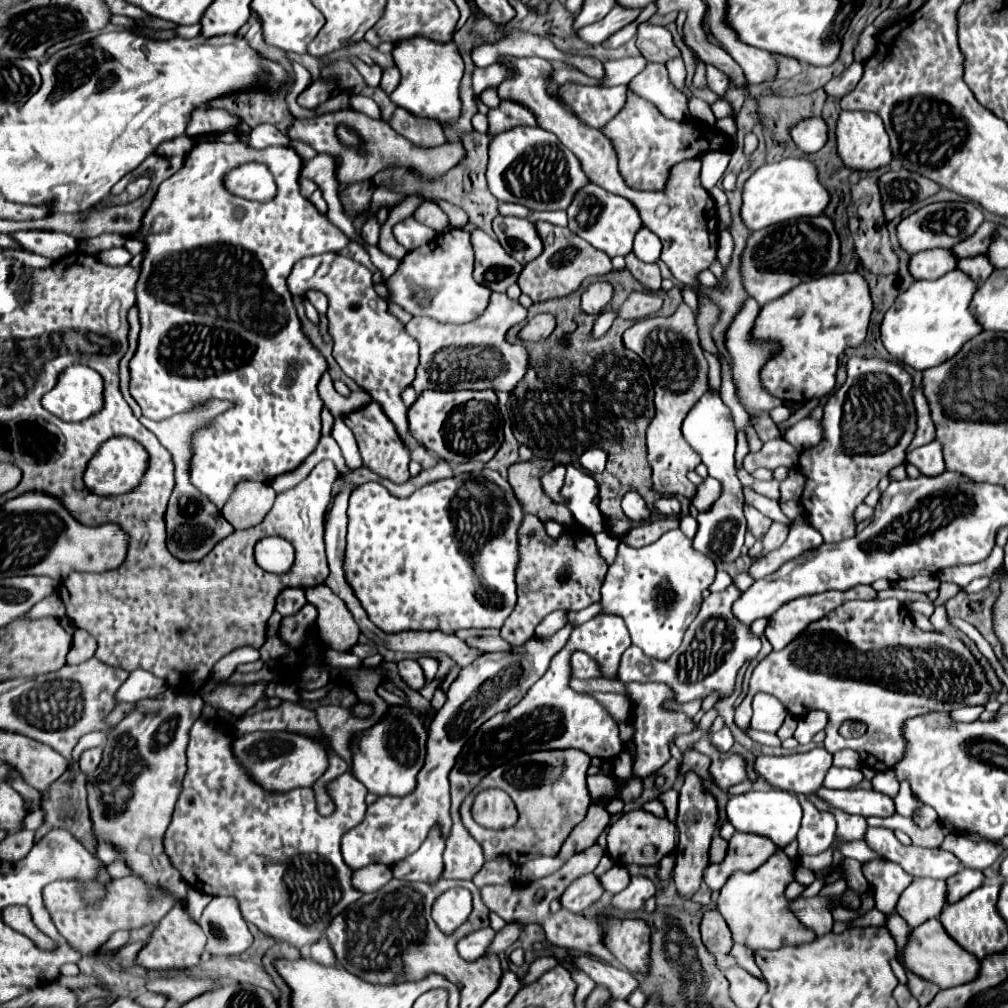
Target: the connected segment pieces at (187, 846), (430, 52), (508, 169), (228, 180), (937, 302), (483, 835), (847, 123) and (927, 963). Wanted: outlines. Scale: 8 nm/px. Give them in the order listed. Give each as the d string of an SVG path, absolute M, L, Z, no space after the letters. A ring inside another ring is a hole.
M197 720L194 722L193 728L191 728L191 734L189 734L189 746L187 746L187 776L183 780L183 792L177 800L177 806L175 806L175 812L173 812L173 820L165 832L165 852L169 854L173 866L181 872L183 880L205 892L205 894L211 894L211 896L233 896L237 898L239 902L239 908L243 912L243 918L247 922L253 922L263 934L279 940L279 942L287 942L295 948L305 948L305 946L311 946L315 944L323 932L327 930L327 924L331 924L331 920L343 912L349 904L353 904L355 900L359 900L359 896L363 896L363 892L359 892L357 888L353 888L351 884L351 876L353 876L353 870L343 862L343 856L339 852L339 842L341 842L341 836L353 828L355 824L359 824L365 816L365 794L367 794L367 788L357 782L357 778L351 774L351 770L347 770L343 774L343 796L339 798L333 798L335 800L335 812L327 818L319 816L317 810L315 810L315 798L311 796L311 788L295 788L291 792L283 792L283 794L267 794L263 788L259 788L245 772L243 768L237 764L237 760L233 758L233 752L231 752L231 742L233 742L233 736L229 734L221 734L217 732L217 724L215 722L201 722Z
M409 38L401 40L393 50L395 64L401 72L401 82L395 92L391 92L391 102L399 108L405 108L417 118L429 118L439 124L453 124L461 116L461 98L459 82L463 78L463 60L457 52L455 42L437 44L427 38Z
M519 126L493 136L489 144L487 184L499 202L521 204L529 210L567 210L575 192L589 180L581 170L575 154L571 154L557 136L539 126Z
M243 164L225 176L225 186L247 200L267 202L275 198L277 186L265 164Z
M951 270L937 280L915 280L901 292L881 322L881 342L901 364L927 370L953 358L959 348L981 332L979 322L967 310L977 284L961 270Z
M547 750L547 752L521 754L519 758L513 758L493 768L467 794L467 798L459 808L463 826L481 844L485 860L495 860L499 856L505 856L511 862L515 862L515 866L519 866L525 860L559 854L571 830L585 818L587 806L591 802L587 782L585 782L587 768L589 768L589 756L581 750ZM483 788L501 788L511 796L519 812L519 820L515 822L515 826L503 830L489 830L473 822L469 810L475 794Z
M841 112L837 120L835 136L837 136L837 154L847 168L853 168L859 172L871 172L891 162L889 136L883 128L883 122L873 112Z
M931 918L927 922L923 922L921 926L917 926L911 936L907 938L907 944L903 946L903 952L899 956L899 962L905 966L905 970L917 974L923 980L929 980L933 984L937 984L939 988L951 988L951 986L959 986L965 984L969 980L973 980L977 976L979 970L979 960L965 952L941 926L939 918Z

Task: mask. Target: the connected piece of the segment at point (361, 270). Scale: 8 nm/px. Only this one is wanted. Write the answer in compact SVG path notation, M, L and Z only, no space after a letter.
M339 253L311 256L298 262L305 264L293 266L293 272L287 280L291 294L303 296L313 288L327 296L329 332L335 340L333 356L337 364L349 378L369 392L375 402L381 404L387 418L395 424L401 440L407 442L407 408L401 400L401 390L415 378L415 368L419 362L417 342L403 330L403 324L387 312L387 302L381 300L381 296L373 290L369 268Z

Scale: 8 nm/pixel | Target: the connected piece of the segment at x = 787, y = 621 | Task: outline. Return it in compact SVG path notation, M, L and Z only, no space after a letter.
M855 586L851 590L845 590L845 592L837 592L837 590L827 590L827 592L821 592L821 594L813 594L813 596L803 596L803 598L795 598L787 604L783 604L783 608L779 608L771 618L769 618L769 624L765 628L765 636L767 640L771 642L773 650L783 650L787 644L791 644L791 640L795 640L811 622L823 618L831 606L839 606L841 602L847 602L847 600L870 600L877 596L875 588L873 586Z

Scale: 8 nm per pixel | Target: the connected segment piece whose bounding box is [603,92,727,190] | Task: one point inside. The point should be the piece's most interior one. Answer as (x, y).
(647, 144)

